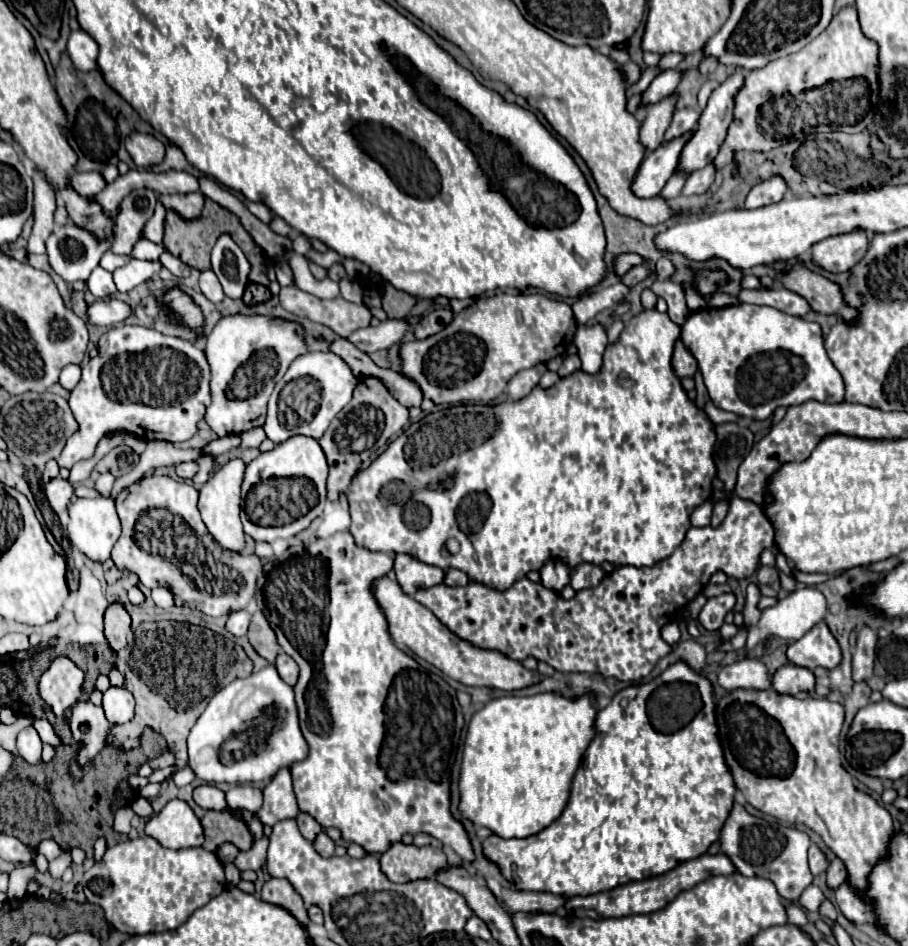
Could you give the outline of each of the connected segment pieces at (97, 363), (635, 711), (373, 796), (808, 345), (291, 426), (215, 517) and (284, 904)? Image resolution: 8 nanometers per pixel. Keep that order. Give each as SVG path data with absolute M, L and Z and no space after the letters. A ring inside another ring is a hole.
M114 326L100 338L98 356L92 358L82 368L82 380L70 392L68 402L70 402L74 418L80 424L80 430L66 440L64 450L56 458L60 468L72 468L80 458L90 458L94 454L98 440L104 434L110 434L114 430L132 432L142 440L166 440L166 442L188 440L194 436L196 424L204 418L204 410L210 402L208 362L204 358L204 352L200 350L200 346L196 346L188 340L182 340L176 336L164 336L156 330L142 328L142 326ZM142 390L162 390L162 398L160 398L162 406L146 404L144 396L148 392L142 392Z
M686 666L686 672L684 672L684 678L688 680L678 680L674 678L674 674L664 674L658 676L656 680L650 682L650 694L642 694L638 690L632 692L632 686L630 688L624 688L620 690L606 708L602 708L596 716L596 722L594 722L594 730L596 730L596 736L592 738L586 754L584 754L583 760L574 776L574 782L572 782L572 794L570 794L570 800L564 808L564 812L560 814L558 820L554 820L548 828L544 828L542 832L538 832L536 836L530 836L530 838L512 838L512 840L504 840L500 836L488 836L484 842L482 842L482 852L484 856L498 864L502 876L512 882L516 886L516 890L534 890L534 892L552 892L552 894L558 894L562 898L572 898L572 896L578 896L578 894L596 894L596 892L604 892L604 890L614 890L616 886L622 886L622 884L628 884L628 882L636 882L636 880L646 880L646 878L652 878L652 876L658 876L658 874L664 874L672 868L676 868L678 864L686 862L686 860L692 860L692 858L698 858L702 856L712 842L718 840L720 836L720 830L732 810L732 802L734 802L734 792L736 792L736 786L732 782L732 774L728 774L728 766L724 762L724 756L720 754L720 742L716 742L716 714L714 714L714 700L712 700L712 684L694 674L688 666ZM670 680L674 684L680 684L680 688L676 690L676 696L670 694Z
M336 532L326 538L326 542L304 546L302 556L318 556L318 550L326 550L322 566L274 568L264 586L264 610L272 612L278 644L300 666L294 692L300 728L310 746L310 754L290 768L298 808L312 814L322 828L338 828L346 842L356 842L370 854L382 854L392 842L398 842L404 832L412 836L428 832L442 844L454 848L464 864L468 864L474 860L474 852L464 826L450 814L448 794L450 770L454 766L450 756L454 754L454 742L458 746L462 730L456 690L440 676L418 668L416 660L392 642L384 610L372 600L372 582L386 576L394 560L390 554L356 546L346 532ZM340 586L350 592L352 600L340 600Z
M756 304L702 308L688 314L680 340L696 358L698 370L702 372L708 396L714 406L734 412L740 418L766 420L778 406L794 406L808 400L830 404L844 400L844 380L824 350L822 330L816 322L808 322L804 318L784 314L776 308Z
M308 352L296 358L284 378L276 384L270 402L268 418L264 424L266 436L280 444L294 434L310 436L320 440L332 422L332 418L352 400L352 390L356 388L358 378L352 374L348 364L332 352Z
M230 458L228 462L220 464L208 478L208 482L200 488L200 500L198 510L202 514L202 520L208 528L208 532L214 536L214 540L228 550L240 552L244 546L244 532L240 522L240 486L244 476L244 462L240 458Z
M270 878L262 892L260 898L268 904L280 906L284 910L288 910L302 928L308 926L308 914L304 908L304 902L300 902L300 894L296 894L296 890L292 890L292 886L288 886L288 882L284 882L284 878Z

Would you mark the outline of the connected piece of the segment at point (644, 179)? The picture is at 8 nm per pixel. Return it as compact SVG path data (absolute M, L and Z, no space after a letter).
M694 130L682 134L680 138L674 138L670 142L660 144L656 150L648 152L644 158L634 182L632 190L640 198L652 198L658 196L668 178L676 172L678 162L680 162L680 152L686 146L686 142L692 138Z

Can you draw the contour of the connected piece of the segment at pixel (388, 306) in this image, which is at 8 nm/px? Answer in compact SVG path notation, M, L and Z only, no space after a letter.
M384 284L382 308L386 310L388 318L404 318L414 304L416 304L416 298L392 288L390 284Z

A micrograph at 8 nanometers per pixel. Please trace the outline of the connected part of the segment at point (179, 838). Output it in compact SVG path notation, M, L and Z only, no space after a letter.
M170 800L146 822L144 832L146 836L158 840L164 848L172 850L194 848L204 842L202 824L184 800Z

